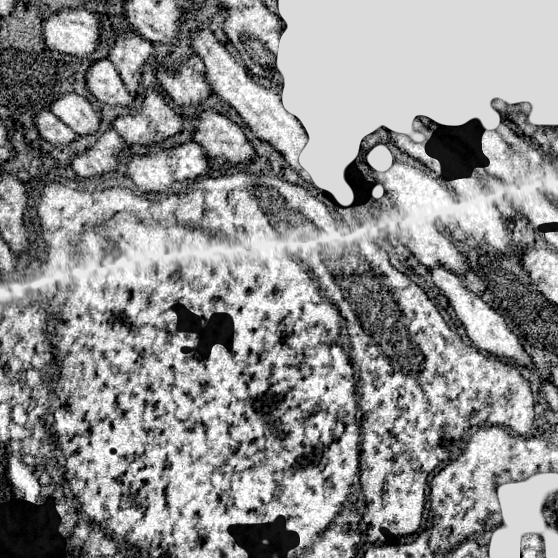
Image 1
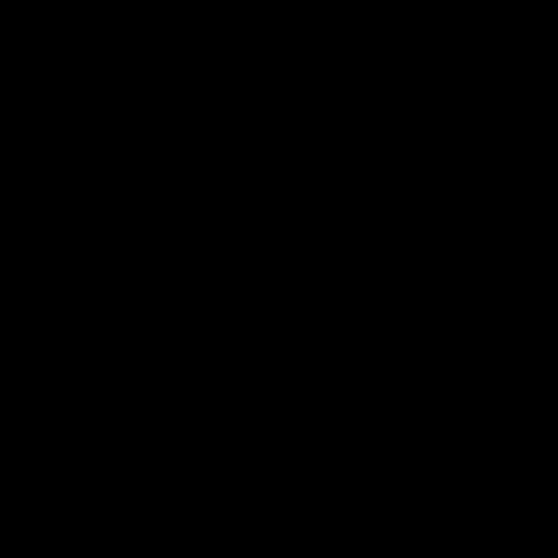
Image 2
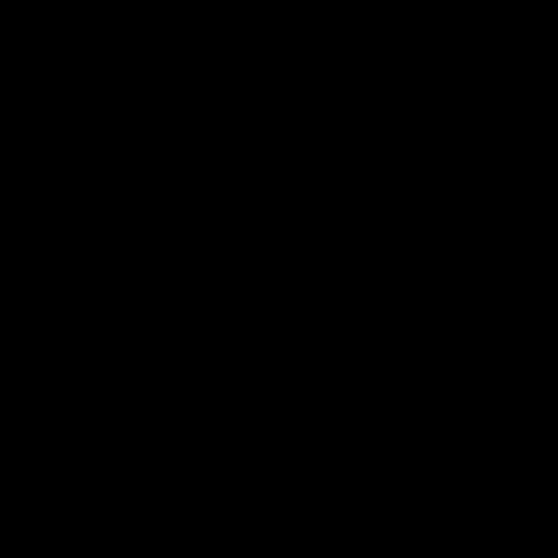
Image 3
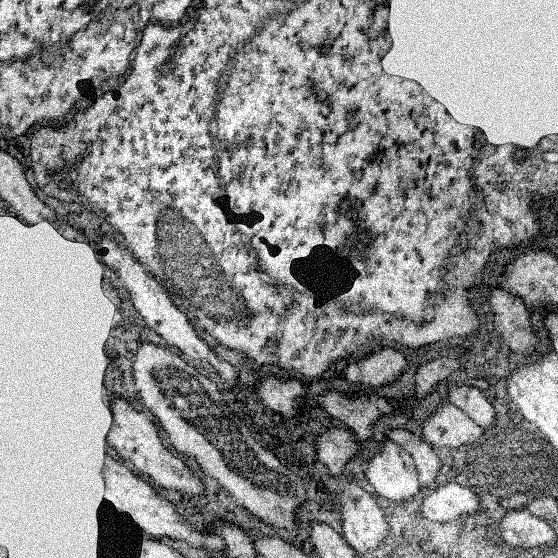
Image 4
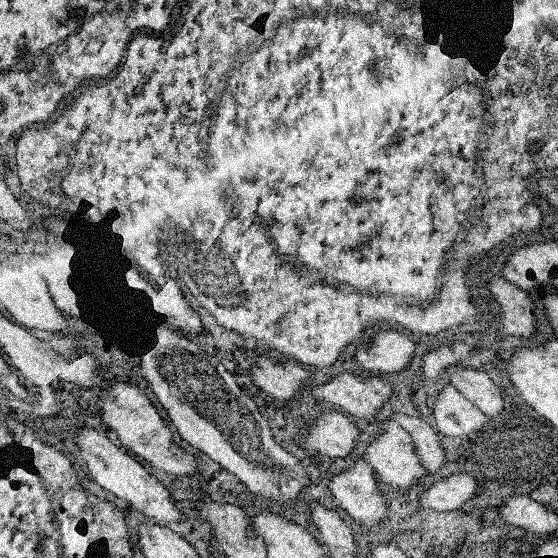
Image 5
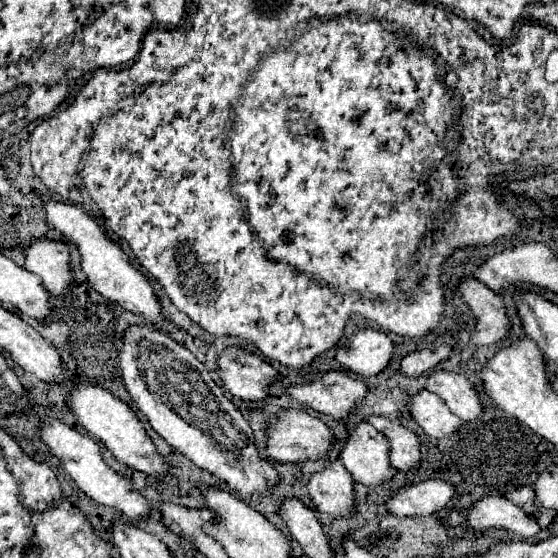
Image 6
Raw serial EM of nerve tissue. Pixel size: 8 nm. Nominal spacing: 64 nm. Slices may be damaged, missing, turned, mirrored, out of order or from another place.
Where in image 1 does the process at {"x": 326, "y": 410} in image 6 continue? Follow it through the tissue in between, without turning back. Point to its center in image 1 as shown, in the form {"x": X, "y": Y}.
{"x": 153, "y": 121}

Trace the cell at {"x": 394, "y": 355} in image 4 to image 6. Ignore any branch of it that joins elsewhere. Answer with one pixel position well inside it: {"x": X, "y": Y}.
{"x": 369, "y": 352}

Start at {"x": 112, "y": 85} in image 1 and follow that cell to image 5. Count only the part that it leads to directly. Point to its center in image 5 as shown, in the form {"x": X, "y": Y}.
{"x": 428, "y": 447}

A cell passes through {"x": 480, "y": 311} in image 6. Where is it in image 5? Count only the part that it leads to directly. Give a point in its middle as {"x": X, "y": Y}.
{"x": 518, "y": 311}

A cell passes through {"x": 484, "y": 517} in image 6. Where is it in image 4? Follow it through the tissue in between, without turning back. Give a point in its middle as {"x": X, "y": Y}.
{"x": 523, "y": 531}

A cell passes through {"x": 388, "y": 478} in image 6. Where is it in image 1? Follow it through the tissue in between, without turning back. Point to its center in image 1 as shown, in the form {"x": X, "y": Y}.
{"x": 127, "y": 52}

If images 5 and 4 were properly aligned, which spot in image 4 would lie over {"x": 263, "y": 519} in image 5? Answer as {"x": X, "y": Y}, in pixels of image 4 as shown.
{"x": 249, "y": 527}

